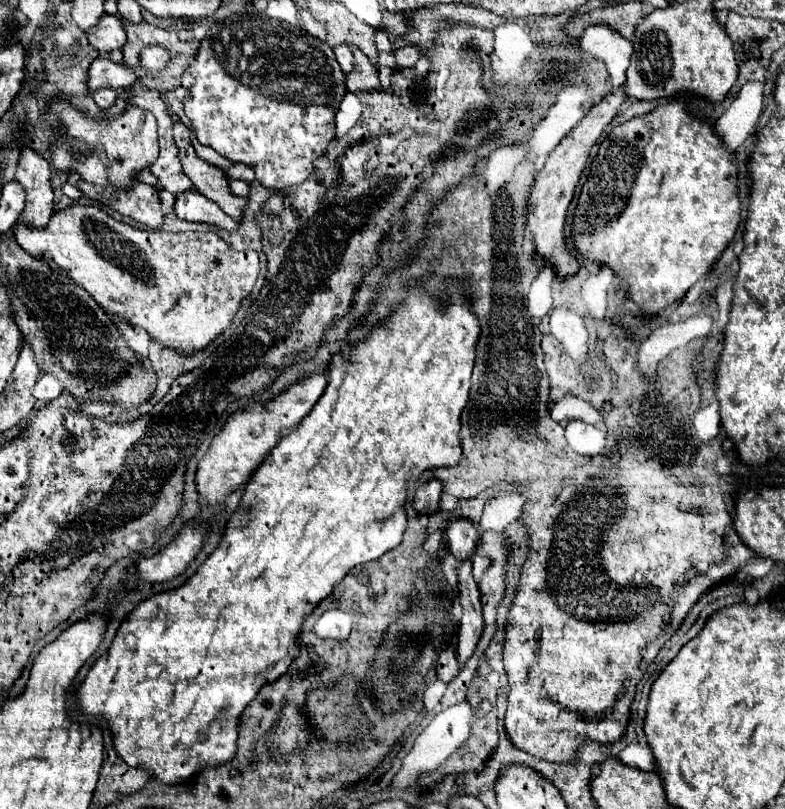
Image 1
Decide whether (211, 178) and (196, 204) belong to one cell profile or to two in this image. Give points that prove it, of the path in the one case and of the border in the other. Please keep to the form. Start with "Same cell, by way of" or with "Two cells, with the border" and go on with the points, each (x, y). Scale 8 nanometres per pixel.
Two cells, with the border (194, 190), (217, 203), (224, 213), (227, 213), (239, 224)

